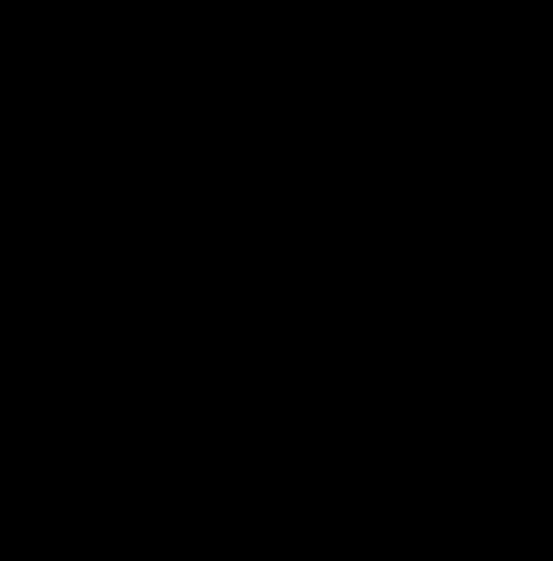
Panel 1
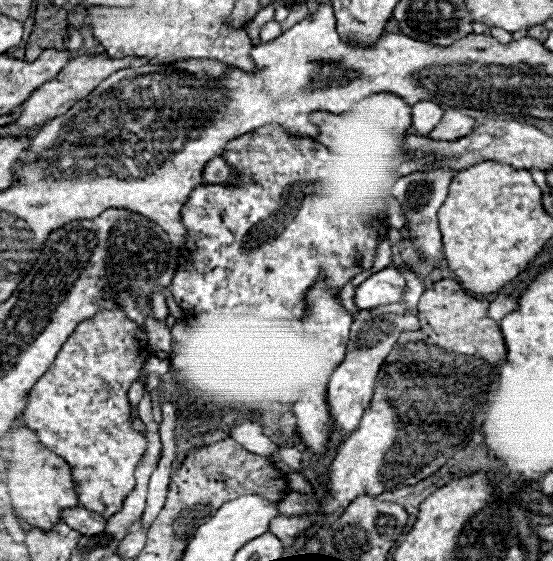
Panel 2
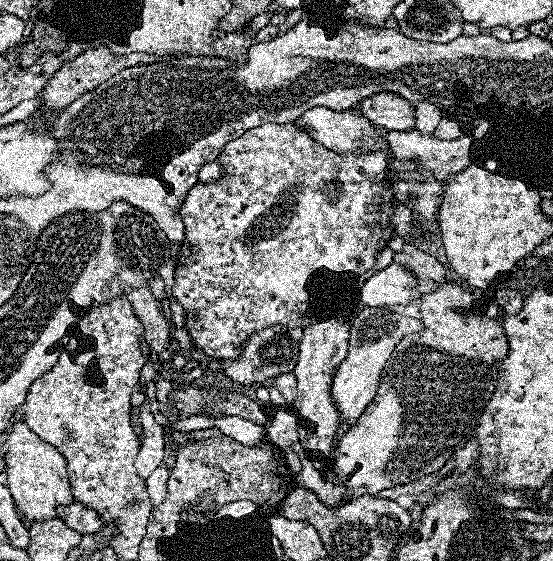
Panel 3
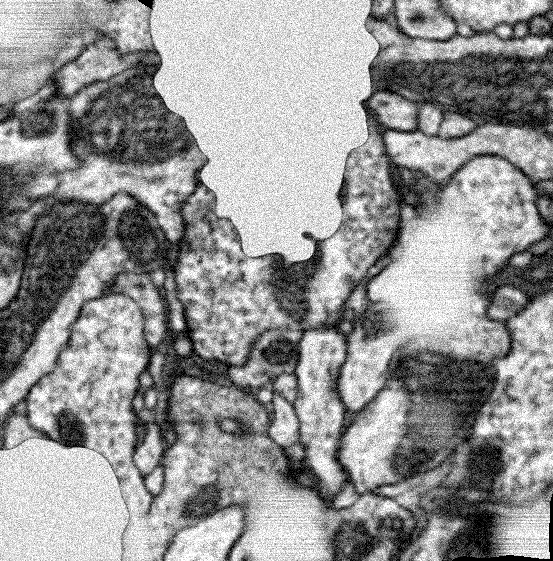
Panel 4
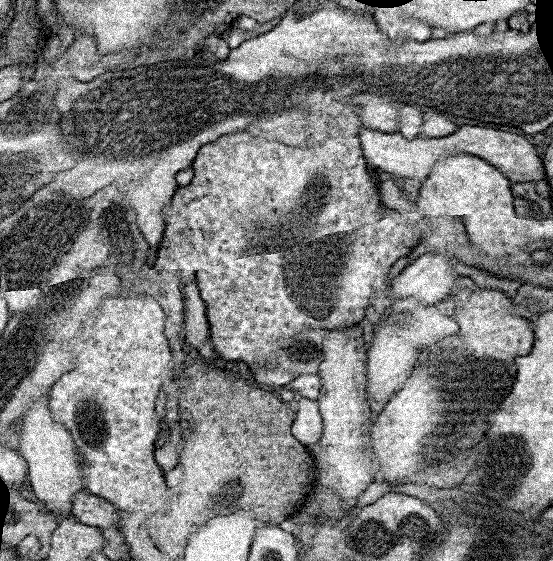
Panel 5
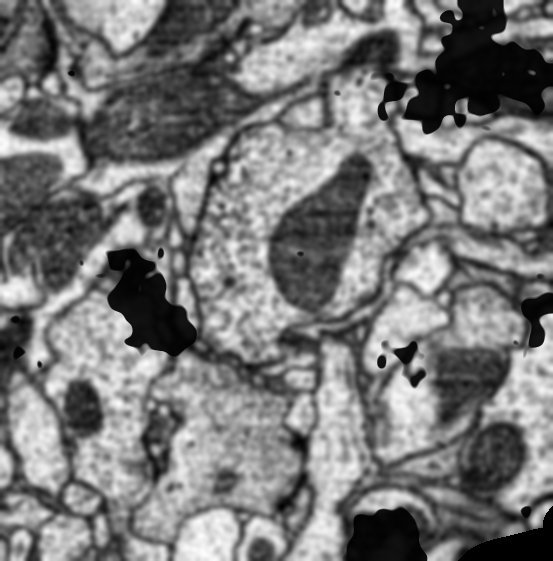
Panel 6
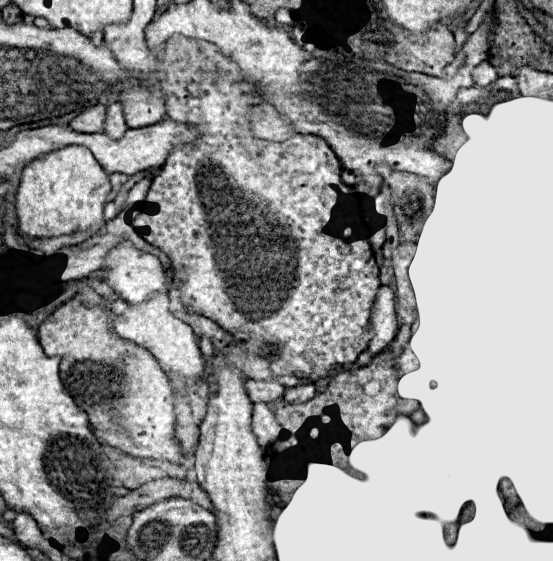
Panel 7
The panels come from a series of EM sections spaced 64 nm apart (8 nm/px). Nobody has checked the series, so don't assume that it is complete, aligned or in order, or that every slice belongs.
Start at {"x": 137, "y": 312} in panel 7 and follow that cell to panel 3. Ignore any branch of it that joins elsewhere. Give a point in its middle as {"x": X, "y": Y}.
{"x": 378, "y": 330}

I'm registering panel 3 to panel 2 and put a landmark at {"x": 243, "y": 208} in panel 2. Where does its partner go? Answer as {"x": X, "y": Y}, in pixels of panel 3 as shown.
{"x": 243, "y": 208}

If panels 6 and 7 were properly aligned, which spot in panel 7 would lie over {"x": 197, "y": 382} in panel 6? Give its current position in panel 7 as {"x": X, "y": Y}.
{"x": 369, "y": 392}

